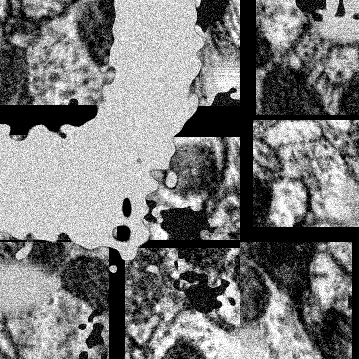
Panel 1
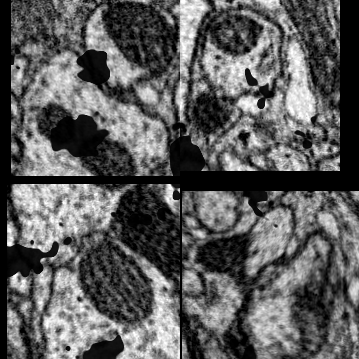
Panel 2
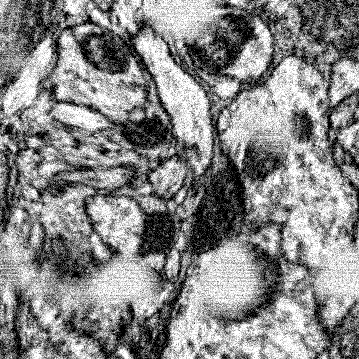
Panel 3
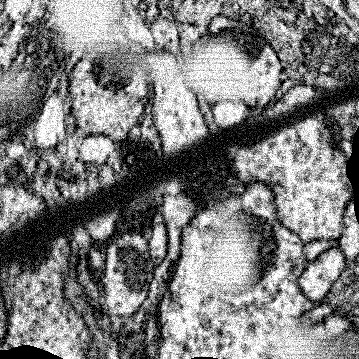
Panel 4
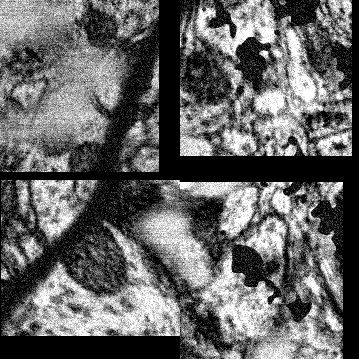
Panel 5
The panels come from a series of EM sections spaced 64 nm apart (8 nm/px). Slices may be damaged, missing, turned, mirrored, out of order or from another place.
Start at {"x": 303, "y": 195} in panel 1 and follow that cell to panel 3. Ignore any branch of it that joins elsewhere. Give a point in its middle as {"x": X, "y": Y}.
{"x": 121, "y": 222}

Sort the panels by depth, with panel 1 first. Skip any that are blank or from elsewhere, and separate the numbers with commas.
1, 5, 2, 3, 4

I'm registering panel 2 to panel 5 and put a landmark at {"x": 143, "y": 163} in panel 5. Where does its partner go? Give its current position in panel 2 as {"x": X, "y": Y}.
{"x": 204, "y": 215}

